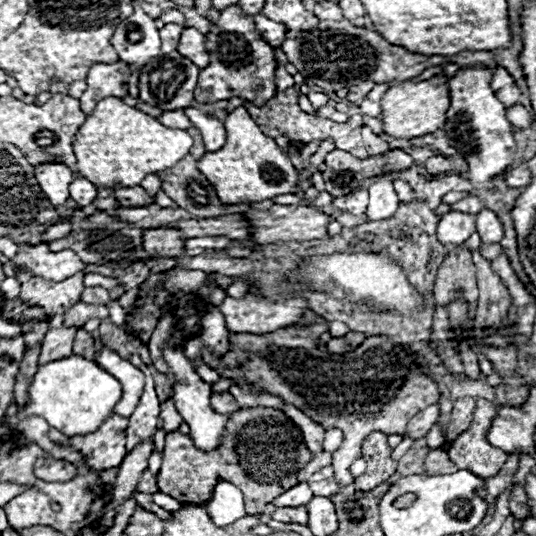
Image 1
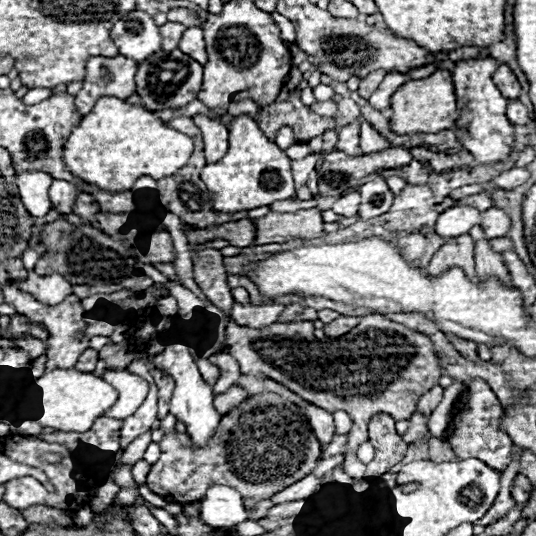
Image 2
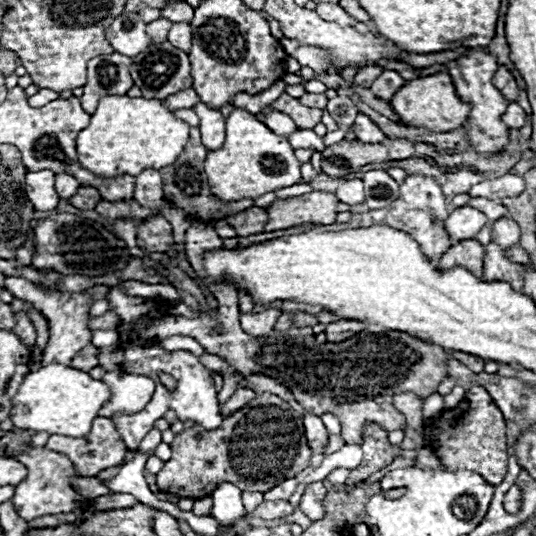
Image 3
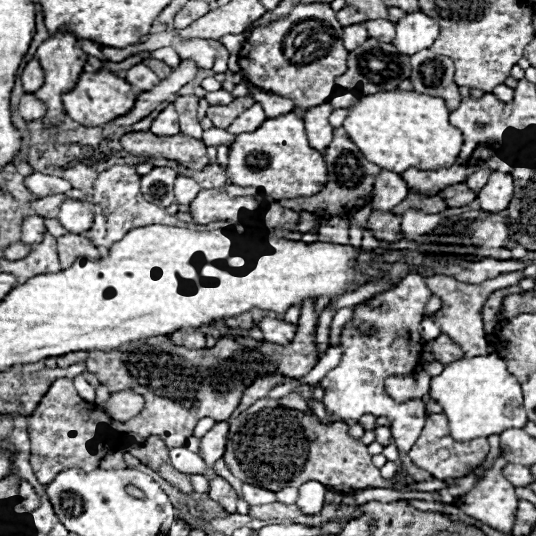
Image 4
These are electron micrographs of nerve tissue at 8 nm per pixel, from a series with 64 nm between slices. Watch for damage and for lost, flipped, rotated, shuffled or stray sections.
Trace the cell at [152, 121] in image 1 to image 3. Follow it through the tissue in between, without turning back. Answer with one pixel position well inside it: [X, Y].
[124, 134]

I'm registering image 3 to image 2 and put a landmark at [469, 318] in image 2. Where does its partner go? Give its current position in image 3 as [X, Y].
[476, 330]

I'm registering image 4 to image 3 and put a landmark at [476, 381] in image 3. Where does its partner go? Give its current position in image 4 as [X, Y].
[63, 378]

